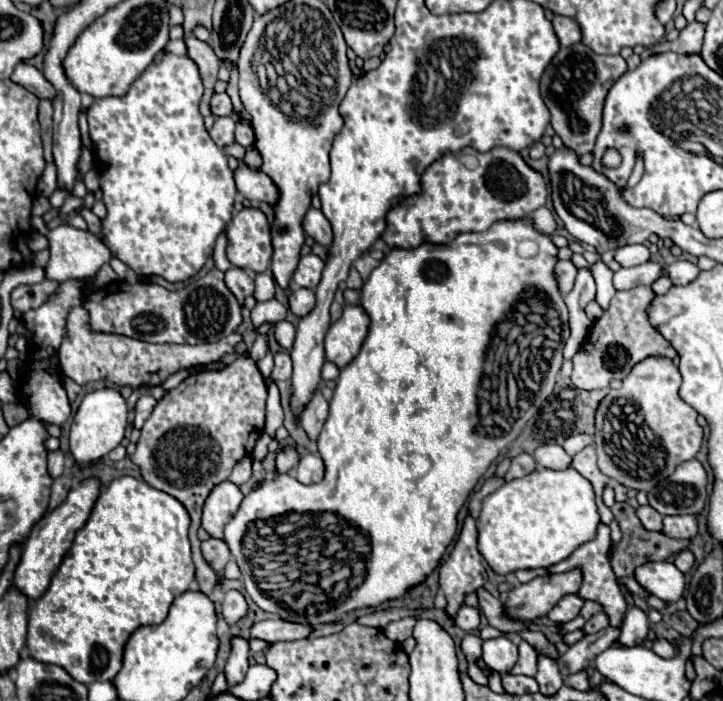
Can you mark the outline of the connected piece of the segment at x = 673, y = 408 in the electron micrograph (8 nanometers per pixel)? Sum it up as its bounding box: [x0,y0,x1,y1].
[616,356,702,472]

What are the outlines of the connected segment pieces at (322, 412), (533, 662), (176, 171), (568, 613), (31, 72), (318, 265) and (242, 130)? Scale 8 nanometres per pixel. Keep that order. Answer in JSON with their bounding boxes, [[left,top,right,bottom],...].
[[300,392,328,442],[512,642,538,676],[88,52,236,284],[548,594,584,624],[12,64,56,100],[294,254,324,290],[236,122,254,148]]

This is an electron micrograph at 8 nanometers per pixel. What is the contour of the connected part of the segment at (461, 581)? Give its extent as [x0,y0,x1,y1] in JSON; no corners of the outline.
[440,516,486,620]

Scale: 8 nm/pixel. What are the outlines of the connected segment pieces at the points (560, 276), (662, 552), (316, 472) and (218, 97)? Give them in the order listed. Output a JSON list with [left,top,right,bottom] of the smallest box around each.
[[554,260,578,294],[610,504,688,576],[294,454,324,484],[210,92,234,116]]

